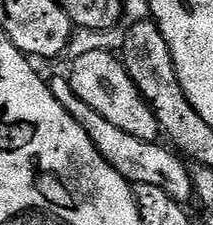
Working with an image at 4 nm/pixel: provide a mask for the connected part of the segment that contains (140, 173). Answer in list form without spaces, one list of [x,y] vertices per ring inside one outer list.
[[[65,75],[58,76],[55,80],[51,79],[49,85],[56,102],[60,102],[60,106],[64,106],[68,114],[72,114],[72,118],[84,130],[84,134],[92,138],[104,162],[108,162],[108,166],[112,166],[112,170],[116,170],[116,174],[124,177],[131,186],[136,184],[157,186],[158,189],[165,190],[169,196],[185,205],[189,205],[195,199],[194,177],[191,169],[187,161],[173,147],[162,142],[144,142],[140,138],[132,138],[132,134],[112,126],[112,122],[105,120],[97,110],[92,110],[92,106],[87,106],[76,95],[76,90],[72,90],[70,81]]]

